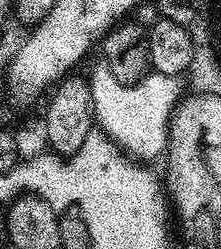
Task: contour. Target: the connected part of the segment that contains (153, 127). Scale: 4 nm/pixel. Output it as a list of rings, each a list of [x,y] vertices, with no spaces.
[[[99,66],[89,77],[89,82],[95,119],[119,147],[146,162],[165,153],[169,145],[169,121],[183,95],[179,77],[152,70],[137,83],[126,84],[118,82],[109,68]]]

